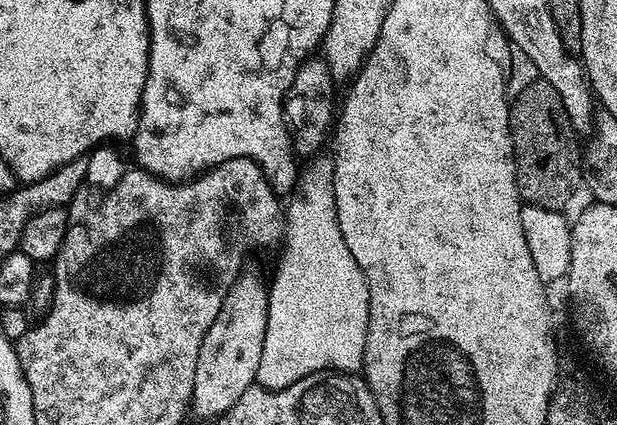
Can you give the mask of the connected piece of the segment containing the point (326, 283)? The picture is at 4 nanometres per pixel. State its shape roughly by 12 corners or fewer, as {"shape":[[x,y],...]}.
{"shape":[[334,158],[283,209],[256,384],[365,364],[369,283]]}

